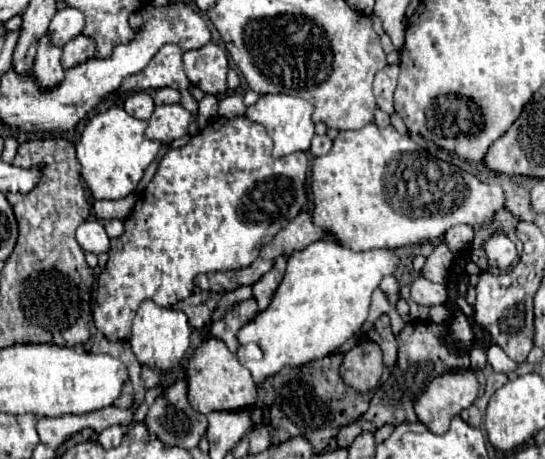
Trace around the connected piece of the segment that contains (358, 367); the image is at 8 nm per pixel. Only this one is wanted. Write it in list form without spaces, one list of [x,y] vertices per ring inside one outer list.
[[[359,341],[351,351],[345,353],[341,365],[341,377],[357,391],[371,391],[381,379],[383,363],[381,349],[373,341]]]

